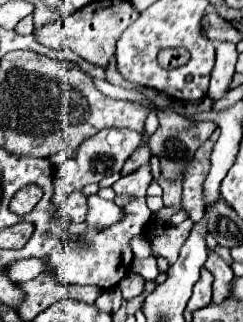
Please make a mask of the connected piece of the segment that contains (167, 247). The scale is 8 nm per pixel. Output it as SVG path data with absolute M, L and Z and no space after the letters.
M191 220L181 222L179 226L169 226L161 222L149 222L147 226L149 242L155 256L165 256L169 264L173 264L179 258L179 250L185 244L187 236L191 234Z

